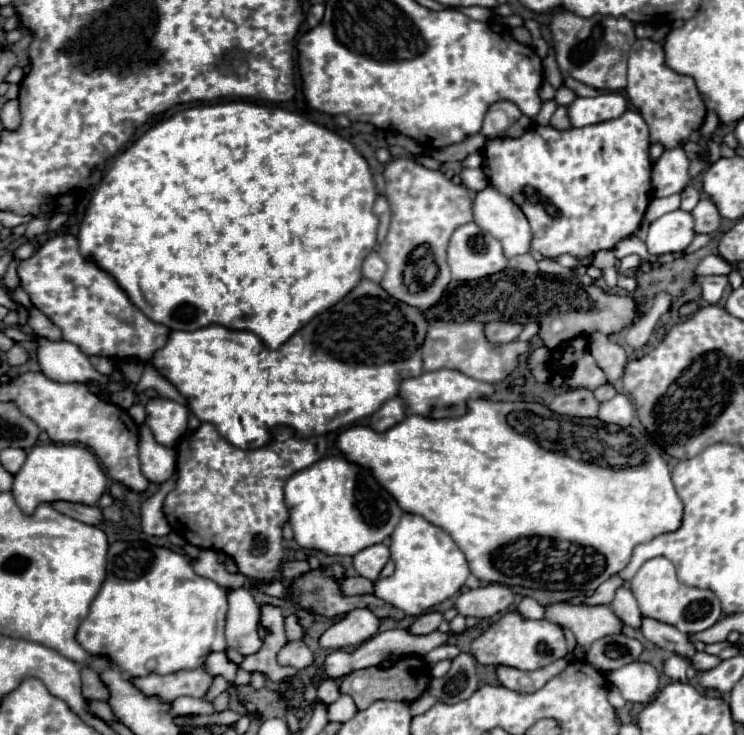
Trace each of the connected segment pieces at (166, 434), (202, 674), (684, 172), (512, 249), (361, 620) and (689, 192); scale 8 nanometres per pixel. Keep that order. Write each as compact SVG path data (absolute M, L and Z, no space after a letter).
M162 397L150 399L146 403L146 413L146 425L152 429L156 441L164 447L174 447L188 429L190 409L176 401Z
M204 667L192 671L178 671L170 675L148 675L132 679L134 685L146 695L158 695L166 701L174 701L180 695L204 697L212 685L212 677Z
M682 147L666 149L652 167L652 187L656 197L668 197L680 193L690 181L688 157Z
M486 187L476 195L474 221L502 243L506 259L530 253L532 231L526 215L522 215L522 209L512 199L494 187Z
M354 609L340 621L330 627L332 649L340 647L358 647L378 633L380 619L370 609Z
M688 185L688 187L680 193L680 197L682 197L682 203L680 203L680 209L682 209L682 211L692 211L692 209L696 207L696 203L700 201L700 195L698 195L698 191L696 191L692 185Z

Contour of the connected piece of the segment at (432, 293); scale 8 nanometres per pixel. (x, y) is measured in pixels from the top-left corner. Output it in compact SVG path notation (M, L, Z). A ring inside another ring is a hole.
M414 159L390 161L384 169L384 179L386 197L392 209L392 221L386 239L378 249L378 253L388 265L380 287L394 295L394 299L426 311L442 299L450 283L446 247L454 229L472 221L472 193L464 185L454 185L450 179L444 177L442 171L430 171L424 165L416 163ZM420 245L424 245L436 255L436 277L432 277L426 283L420 271L412 271L414 267L408 267L410 253Z

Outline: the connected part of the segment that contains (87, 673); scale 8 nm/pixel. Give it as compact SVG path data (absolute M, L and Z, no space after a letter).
M82 667L80 669L80 677L82 677L82 695L86 699L98 699L98 701L108 701L108 691L102 685L102 681L98 679L96 671L90 667Z

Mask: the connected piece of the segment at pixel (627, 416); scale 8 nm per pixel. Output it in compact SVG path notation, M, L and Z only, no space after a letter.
M618 393L614 399L606 401L600 405L600 413L598 419L606 421L606 423L614 423L614 425L630 425L634 417L634 405L630 403L630 399L622 393Z

